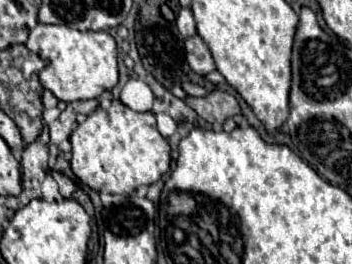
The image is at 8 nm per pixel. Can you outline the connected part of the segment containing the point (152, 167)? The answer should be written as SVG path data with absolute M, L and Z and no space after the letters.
M118 99L108 109L98 107L70 135L74 175L94 191L130 195L142 185L156 183L170 167L168 139L156 129L154 113L136 113Z

